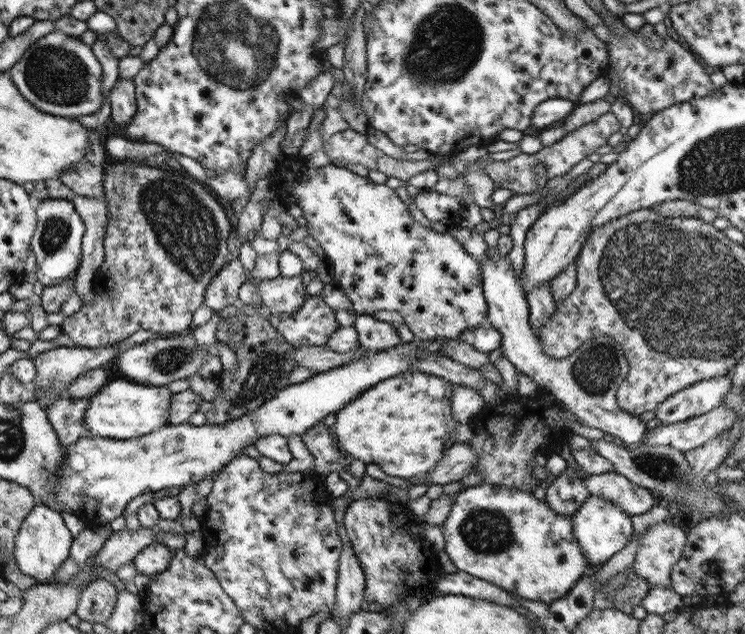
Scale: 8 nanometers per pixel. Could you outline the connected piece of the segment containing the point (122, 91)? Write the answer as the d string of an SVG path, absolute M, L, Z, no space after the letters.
M118 77L106 97L109 100L110 119L116 125L126 125L136 109L132 79Z

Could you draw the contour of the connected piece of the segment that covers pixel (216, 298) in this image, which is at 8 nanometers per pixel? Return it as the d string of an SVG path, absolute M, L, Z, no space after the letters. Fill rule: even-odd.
M237 257L222 266L205 287L205 306L219 312L226 306L238 304L240 287L249 272L243 269Z

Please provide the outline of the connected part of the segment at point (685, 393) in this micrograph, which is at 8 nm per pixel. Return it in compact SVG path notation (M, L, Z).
M728 372L690 384L686 389L670 394L660 402L654 408L654 417L661 425L700 417L708 410L719 406L729 387Z

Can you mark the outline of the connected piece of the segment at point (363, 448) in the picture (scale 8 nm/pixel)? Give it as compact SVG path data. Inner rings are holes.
M419 370L405 371L381 380L358 394L353 402L349 402L334 414L335 422L330 431L338 446L353 458L363 460L365 464L379 462L379 470L387 476L411 478L429 472L441 460L443 452L453 443L450 440L455 436L455 426L458 422L451 414L451 393L452 384L447 379L425 374Z

